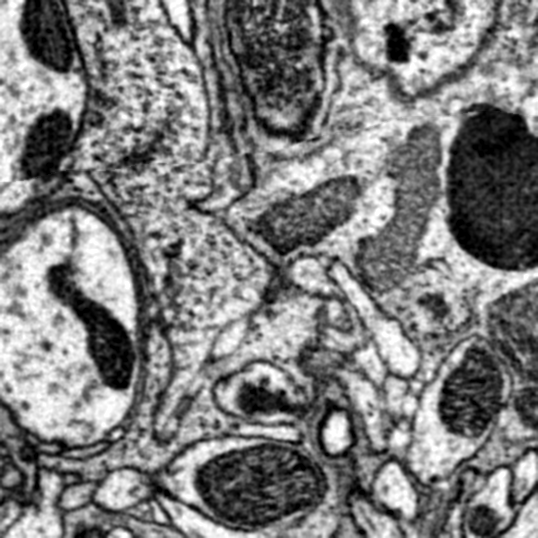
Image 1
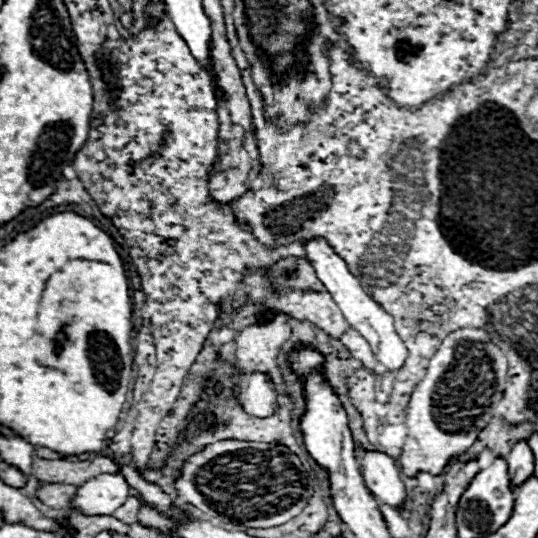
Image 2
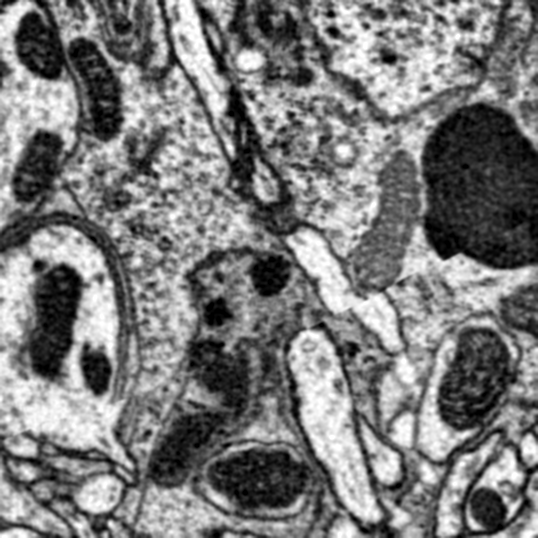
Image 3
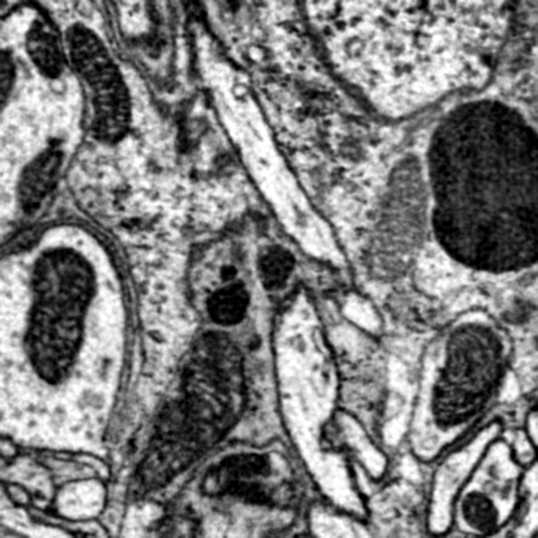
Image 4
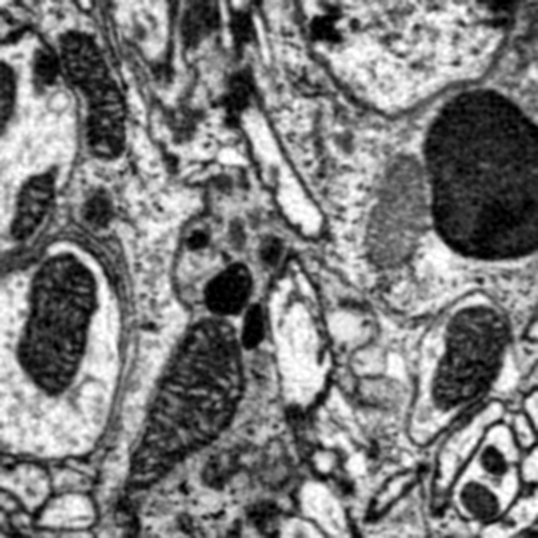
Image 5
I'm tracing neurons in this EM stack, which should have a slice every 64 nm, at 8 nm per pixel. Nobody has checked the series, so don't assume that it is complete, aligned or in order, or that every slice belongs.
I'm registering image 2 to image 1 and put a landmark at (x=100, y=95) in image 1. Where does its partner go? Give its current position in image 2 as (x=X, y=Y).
(x=108, y=94)

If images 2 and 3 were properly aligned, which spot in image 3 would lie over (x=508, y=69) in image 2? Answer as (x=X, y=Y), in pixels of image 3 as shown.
(x=499, y=73)

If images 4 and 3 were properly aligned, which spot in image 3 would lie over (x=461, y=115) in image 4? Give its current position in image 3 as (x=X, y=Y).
(x=452, y=119)

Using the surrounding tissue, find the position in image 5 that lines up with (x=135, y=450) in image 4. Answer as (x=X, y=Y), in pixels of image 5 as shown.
(x=134, y=439)

